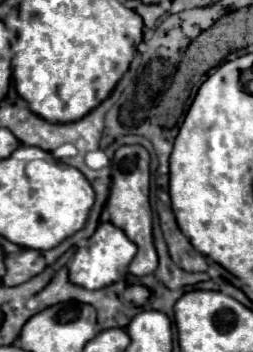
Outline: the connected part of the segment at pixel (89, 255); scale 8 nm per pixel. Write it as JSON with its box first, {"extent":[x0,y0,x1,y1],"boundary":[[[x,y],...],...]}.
{"extent":[69,222,137,290],"boundary":[[[103,222],[89,238],[89,244],[75,252],[73,262],[69,266],[69,280],[87,290],[105,288],[127,274],[127,266],[133,260],[135,252],[137,252],[137,246],[125,236],[123,230],[115,228],[111,222]]]}

